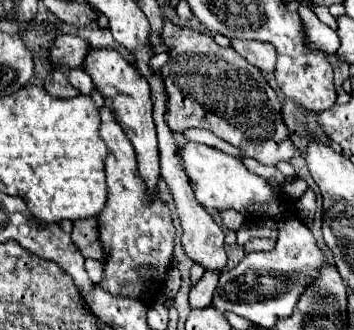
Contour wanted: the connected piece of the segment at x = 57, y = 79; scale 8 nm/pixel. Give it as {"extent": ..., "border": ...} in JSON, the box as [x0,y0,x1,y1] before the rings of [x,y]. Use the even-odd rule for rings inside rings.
{"extent":[43,70,79,98],"border":[[[53,70],[53,72],[49,72],[49,74],[45,76],[43,88],[45,88],[49,94],[57,96],[57,98],[75,98],[75,96],[79,94],[79,92],[69,84],[69,80],[65,78],[65,74],[59,72],[59,70]]]}

